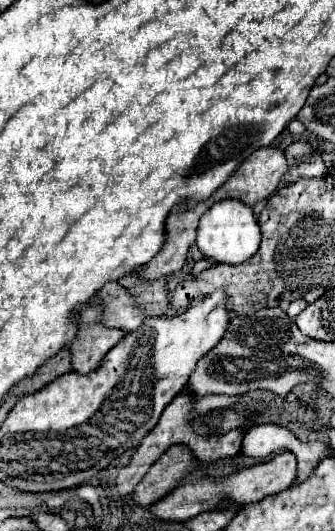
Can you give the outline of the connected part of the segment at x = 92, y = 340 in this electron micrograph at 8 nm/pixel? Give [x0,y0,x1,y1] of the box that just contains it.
[70,301,126,373]

